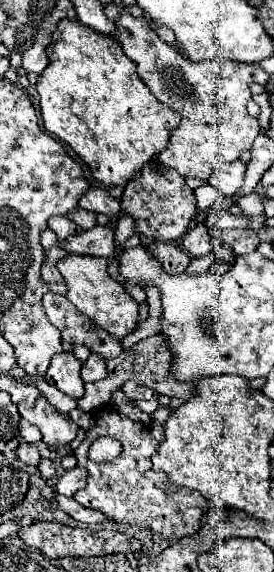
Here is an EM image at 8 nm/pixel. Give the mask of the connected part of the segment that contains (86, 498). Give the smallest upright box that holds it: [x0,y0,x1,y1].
[74,405,208,539]

